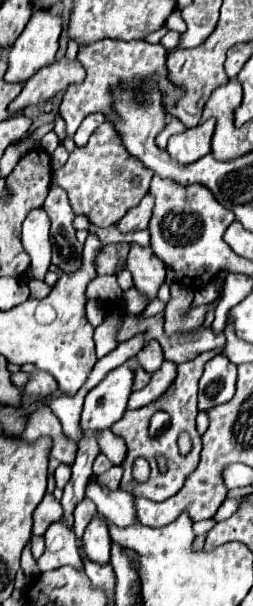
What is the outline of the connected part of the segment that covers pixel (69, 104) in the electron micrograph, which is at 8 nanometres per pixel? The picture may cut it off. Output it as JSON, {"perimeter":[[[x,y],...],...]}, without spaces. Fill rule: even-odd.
{"perimeter":[[[102,40],[94,42],[90,46],[80,46],[78,48],[78,60],[86,68],[86,80],[80,84],[70,84],[64,100],[60,104],[60,114],[66,122],[66,136],[72,136],[80,122],[92,114],[101,112],[116,116],[110,98],[110,88],[120,80],[122,84],[142,84],[144,80],[152,78],[154,82],[160,84],[161,96],[178,98],[182,96],[182,90],[174,88],[172,82],[166,78],[166,50],[160,44],[148,44],[144,40],[134,40],[134,42],[122,42],[122,40]]]}

